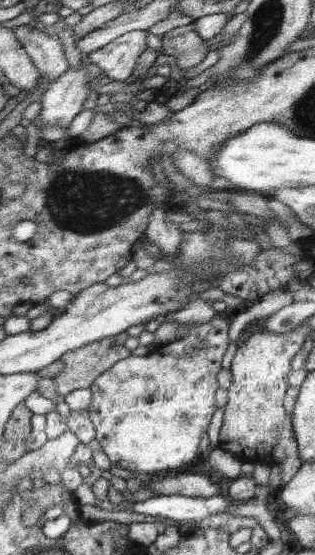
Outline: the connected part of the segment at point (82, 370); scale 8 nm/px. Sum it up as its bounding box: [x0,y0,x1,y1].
[53,337,132,396]

